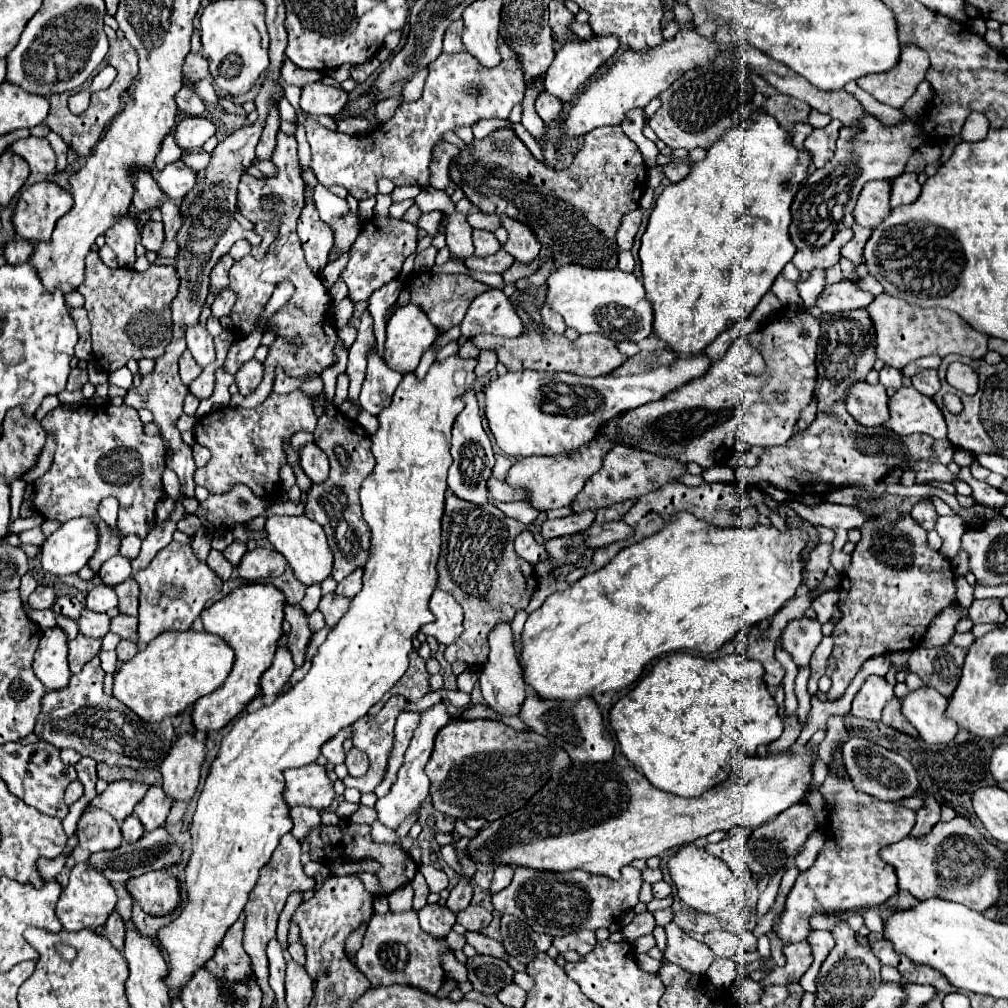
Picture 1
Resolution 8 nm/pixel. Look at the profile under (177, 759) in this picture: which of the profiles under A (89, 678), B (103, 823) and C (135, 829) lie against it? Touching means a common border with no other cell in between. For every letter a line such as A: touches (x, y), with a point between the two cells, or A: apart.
A: touches (166, 755)
B: apart
C: apart

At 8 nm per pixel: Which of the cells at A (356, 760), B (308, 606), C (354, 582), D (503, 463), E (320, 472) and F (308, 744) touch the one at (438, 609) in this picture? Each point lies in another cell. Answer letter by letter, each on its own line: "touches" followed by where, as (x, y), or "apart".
A: apart
B: apart
C: apart
D: apart
E: apart
F: touches (430, 610)

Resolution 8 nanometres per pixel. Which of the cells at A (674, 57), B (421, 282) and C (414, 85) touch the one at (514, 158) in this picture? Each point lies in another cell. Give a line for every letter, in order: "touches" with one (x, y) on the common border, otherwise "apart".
A: touches (602, 126)
B: apart
C: apart

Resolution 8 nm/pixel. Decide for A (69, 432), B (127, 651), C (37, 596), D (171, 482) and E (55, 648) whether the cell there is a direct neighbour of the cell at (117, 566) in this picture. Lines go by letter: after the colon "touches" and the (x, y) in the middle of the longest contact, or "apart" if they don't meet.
A: touches (106, 560)
B: apart
C: apart
D: apart
E: apart

